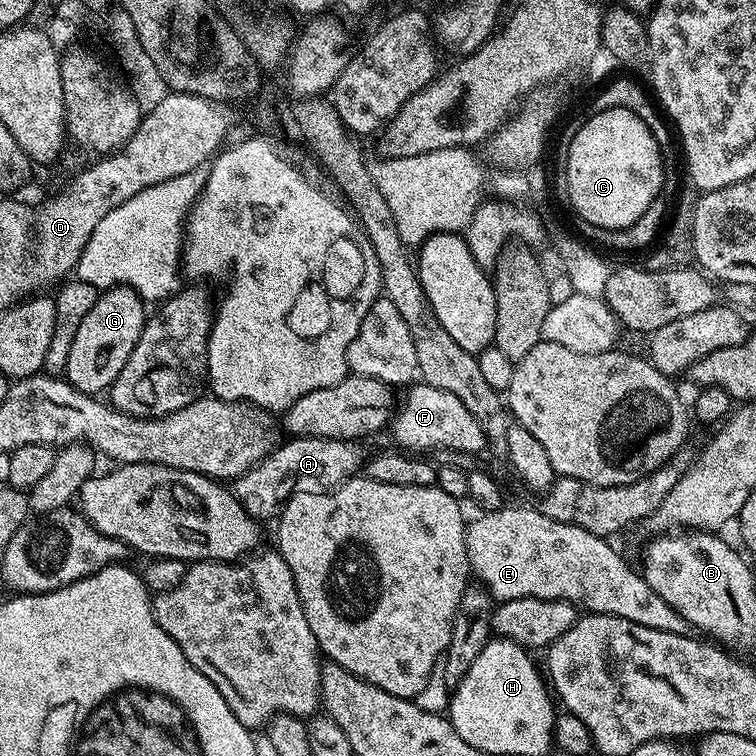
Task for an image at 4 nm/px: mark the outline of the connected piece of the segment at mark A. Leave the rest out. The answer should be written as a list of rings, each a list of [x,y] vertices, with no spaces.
[[[298,436],[277,443],[270,455],[262,458],[253,468],[246,469],[234,481],[234,495],[257,522],[279,517],[285,504],[296,492],[318,494],[330,492],[339,484],[352,479],[361,471],[366,452],[354,440],[331,440]]]

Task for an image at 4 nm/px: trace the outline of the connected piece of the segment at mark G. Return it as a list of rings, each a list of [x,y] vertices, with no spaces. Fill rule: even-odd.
[[[105,288],[97,295],[90,314],[82,318],[82,326],[78,326],[78,334],[74,334],[74,342],[70,346],[66,379],[73,388],[89,394],[100,394],[103,388],[104,391],[111,389],[122,366],[126,366],[130,354],[134,354],[134,346],[138,346],[138,338],[142,334],[146,319],[144,308],[146,308],[145,301],[141,300],[132,288]]]

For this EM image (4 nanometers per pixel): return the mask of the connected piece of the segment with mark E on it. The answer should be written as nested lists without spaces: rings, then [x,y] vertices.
[[[501,506],[494,512],[477,515],[477,520],[467,525],[466,550],[468,551],[468,567],[471,575],[476,576],[485,592],[493,601],[503,602],[518,598],[546,598],[547,600],[571,600],[584,604],[589,613],[602,616],[621,616],[630,622],[638,622],[638,626],[650,626],[650,630],[662,630],[670,634],[689,635],[690,625],[670,602],[658,598],[644,581],[643,575],[636,572],[611,548],[609,541],[602,536],[590,534],[590,530],[582,530],[578,526],[570,526],[566,522],[558,522],[550,518],[539,507],[507,508]]]

